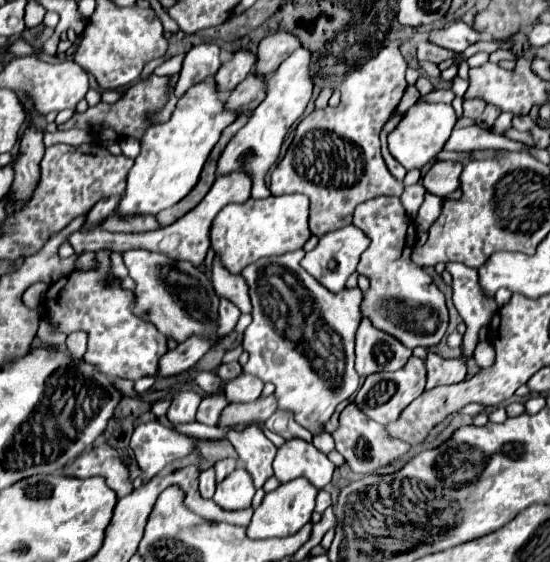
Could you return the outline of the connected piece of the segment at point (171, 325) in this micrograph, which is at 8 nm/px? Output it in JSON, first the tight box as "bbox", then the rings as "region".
{"bbox":[123,250,219,344],"region":[[[127,250],[123,252],[123,262],[129,268],[129,276],[137,284],[137,302],[133,312],[139,314],[139,318],[153,322],[161,334],[179,344],[189,336],[201,336],[211,344],[219,342],[219,296],[199,268],[195,268],[191,262],[171,260],[169,256],[149,250]]]}

